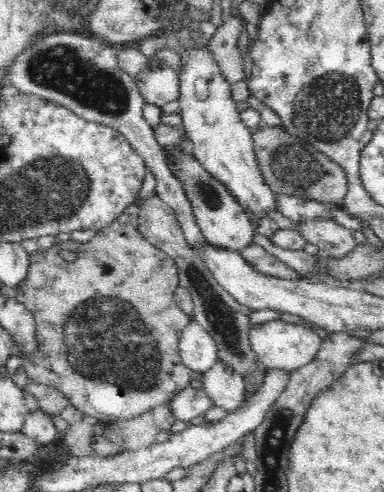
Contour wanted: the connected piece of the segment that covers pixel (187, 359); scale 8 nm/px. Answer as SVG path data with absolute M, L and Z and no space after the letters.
M192 320L179 338L181 362L196 372L206 372L217 363L217 348L213 337Z

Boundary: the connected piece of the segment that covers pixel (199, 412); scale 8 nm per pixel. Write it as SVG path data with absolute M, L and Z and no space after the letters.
M191 386L184 388L182 392L167 404L174 420L178 422L190 422L192 418L202 416L206 410L212 408L213 402L208 395L201 389L194 389Z

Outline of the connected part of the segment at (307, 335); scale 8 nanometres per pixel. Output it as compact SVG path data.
M276 319L262 324L252 325L249 332L250 344L252 349L258 355L258 359L264 363L267 368L286 368L296 370L305 364L308 364L320 348L323 341L316 332L301 324L284 322Z

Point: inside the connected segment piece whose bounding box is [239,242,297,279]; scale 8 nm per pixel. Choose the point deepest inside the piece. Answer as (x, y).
(257, 256)

